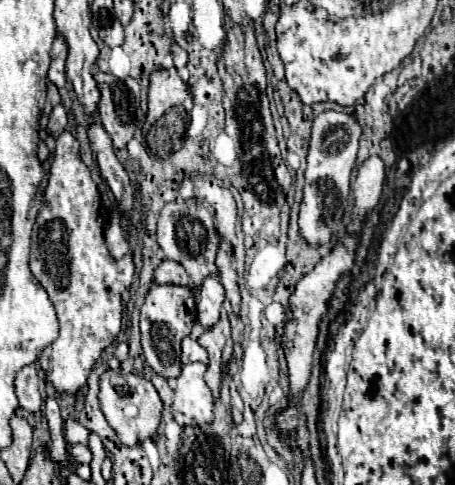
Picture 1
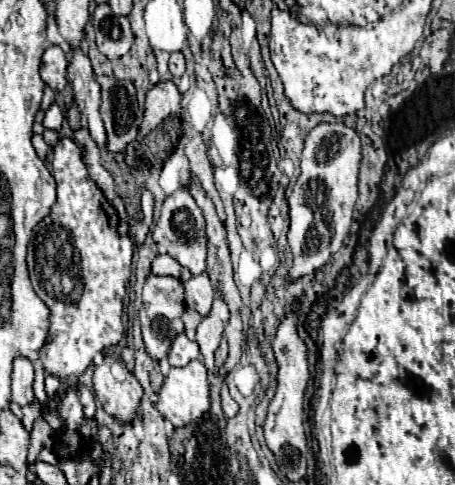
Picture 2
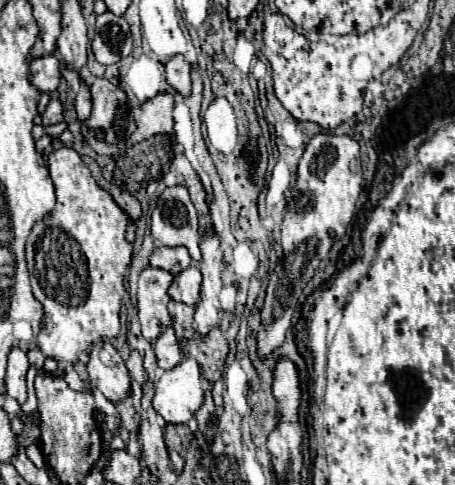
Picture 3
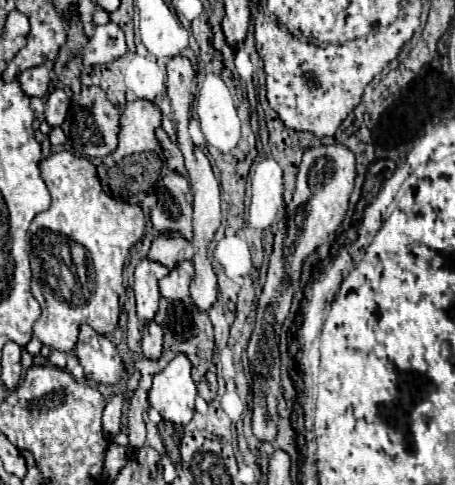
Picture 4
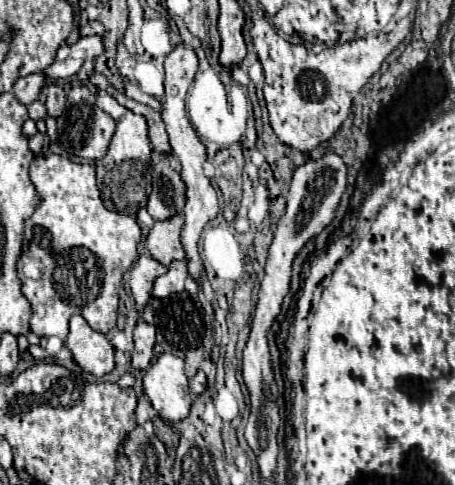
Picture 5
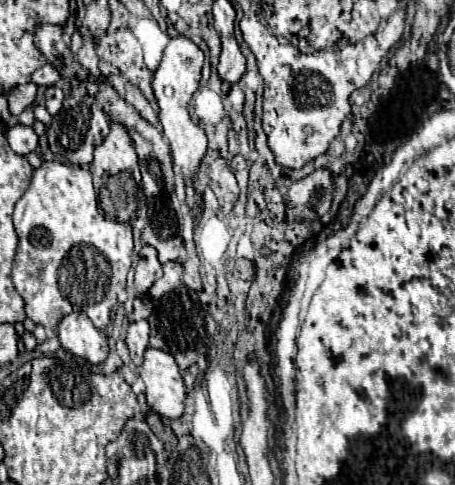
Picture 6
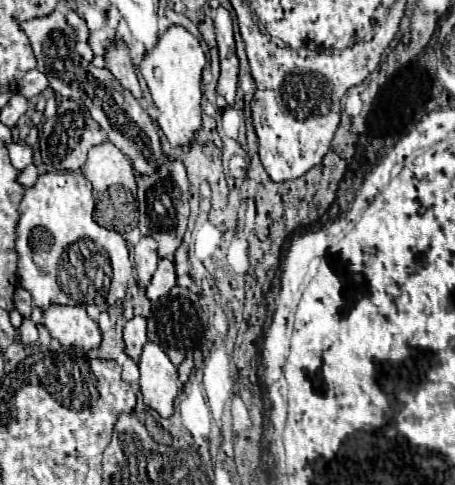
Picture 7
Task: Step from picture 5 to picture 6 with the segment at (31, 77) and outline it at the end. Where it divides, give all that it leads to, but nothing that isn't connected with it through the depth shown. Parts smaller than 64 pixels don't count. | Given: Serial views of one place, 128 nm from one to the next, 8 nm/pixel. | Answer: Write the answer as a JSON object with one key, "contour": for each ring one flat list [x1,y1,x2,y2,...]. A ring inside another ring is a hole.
{"contour":[[28,82,28,84,22,84,22,86,16,86,8,92,8,104,10,104,10,112,14,116,18,116,24,108,28,108,34,98,36,98,36,90,38,86,34,82]]}

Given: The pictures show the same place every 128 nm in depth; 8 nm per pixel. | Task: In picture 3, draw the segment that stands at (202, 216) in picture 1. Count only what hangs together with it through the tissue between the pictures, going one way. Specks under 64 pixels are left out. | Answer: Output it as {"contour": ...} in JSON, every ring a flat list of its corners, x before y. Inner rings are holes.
{"contour":[[184,186,166,188,152,212,152,236,162,246,184,246,192,260,200,262,198,214]]}

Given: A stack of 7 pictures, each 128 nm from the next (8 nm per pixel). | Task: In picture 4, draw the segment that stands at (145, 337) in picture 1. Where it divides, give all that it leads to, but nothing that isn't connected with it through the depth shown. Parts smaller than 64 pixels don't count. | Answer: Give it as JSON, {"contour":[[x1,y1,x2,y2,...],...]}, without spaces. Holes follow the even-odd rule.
{"contour":[[148,258,140,260,140,264,136,266,134,272,134,294,136,294,136,306,138,306,138,318,140,322,150,322,154,320,156,312,158,312,158,300,160,300,160,292,158,292,158,280,168,276,168,268,164,268,162,264,156,264]]}

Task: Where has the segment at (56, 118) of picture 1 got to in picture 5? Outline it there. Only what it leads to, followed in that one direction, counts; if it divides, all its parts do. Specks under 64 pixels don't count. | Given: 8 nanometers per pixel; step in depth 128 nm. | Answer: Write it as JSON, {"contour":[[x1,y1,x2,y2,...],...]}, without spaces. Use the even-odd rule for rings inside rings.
{"contour":[[50,84,48,86,48,96,46,96,46,108,48,108,48,116,58,118,64,110,66,104,66,94,58,84]]}

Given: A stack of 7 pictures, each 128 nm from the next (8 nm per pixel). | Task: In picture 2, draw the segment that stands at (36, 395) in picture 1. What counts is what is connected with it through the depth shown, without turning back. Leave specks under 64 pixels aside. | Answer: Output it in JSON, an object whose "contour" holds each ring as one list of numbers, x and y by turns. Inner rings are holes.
{"contour":[[22,356,16,358,14,370,12,370,12,402,20,404,20,406,32,404,36,400,34,390,32,390,32,382,34,382,32,362]]}

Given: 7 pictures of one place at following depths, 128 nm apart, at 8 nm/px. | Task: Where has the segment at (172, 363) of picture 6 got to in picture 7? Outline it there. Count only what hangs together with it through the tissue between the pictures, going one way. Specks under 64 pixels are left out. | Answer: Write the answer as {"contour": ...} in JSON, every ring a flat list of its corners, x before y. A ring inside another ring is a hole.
{"contour":[[146,342,142,350,140,388,148,408,156,410,162,418,170,418,174,414,174,400,180,392,178,370,166,352,154,342]]}

